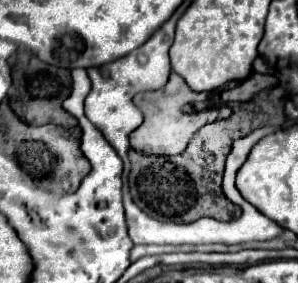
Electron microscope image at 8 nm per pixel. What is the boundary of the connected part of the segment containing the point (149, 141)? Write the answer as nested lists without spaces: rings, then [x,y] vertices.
[[[171,72],[171,78],[165,84],[165,88],[137,94],[133,102],[139,106],[145,120],[131,134],[131,146],[141,154],[181,154],[187,148],[191,136],[205,124],[205,110],[193,112],[193,114],[183,112],[183,106],[195,100],[201,100],[201,96],[189,90],[185,80],[175,72]]]

